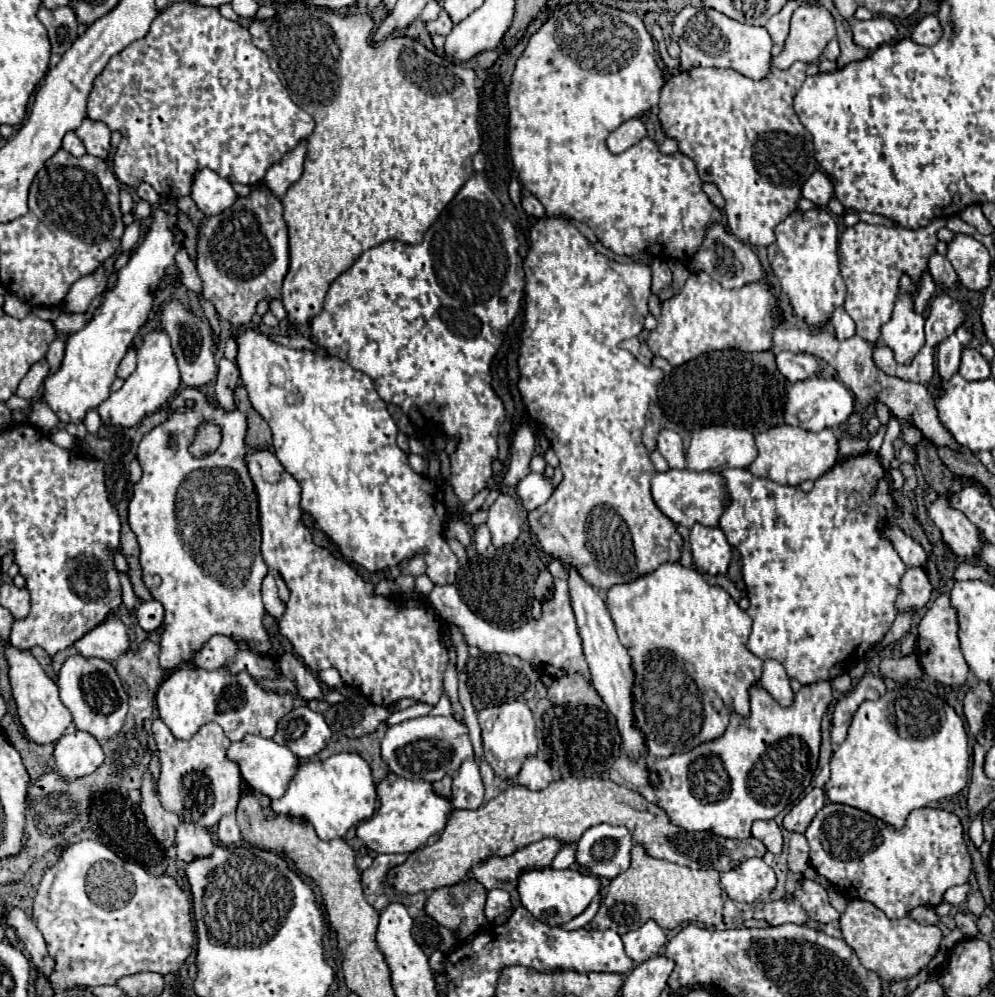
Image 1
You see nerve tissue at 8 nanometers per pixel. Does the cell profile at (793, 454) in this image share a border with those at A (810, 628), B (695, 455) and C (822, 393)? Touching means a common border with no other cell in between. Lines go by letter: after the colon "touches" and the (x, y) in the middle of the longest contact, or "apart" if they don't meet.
A: touches (771, 479)
B: touches (756, 449)
C: touches (806, 429)

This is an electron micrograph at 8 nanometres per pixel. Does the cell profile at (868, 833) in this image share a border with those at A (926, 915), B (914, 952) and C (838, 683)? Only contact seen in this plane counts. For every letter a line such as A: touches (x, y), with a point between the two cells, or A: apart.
A: touches (920, 905)
B: touches (878, 908)
C: apart

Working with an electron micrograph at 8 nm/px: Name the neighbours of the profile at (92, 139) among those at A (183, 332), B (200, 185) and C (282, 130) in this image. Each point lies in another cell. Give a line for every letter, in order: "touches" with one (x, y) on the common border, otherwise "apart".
A: apart
B: apart
C: touches (100, 121)

